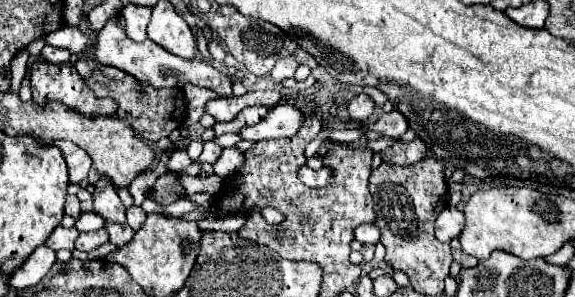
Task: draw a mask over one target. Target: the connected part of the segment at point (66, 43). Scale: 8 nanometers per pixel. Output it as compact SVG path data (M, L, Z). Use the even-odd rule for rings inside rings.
M64 25L54 33L48 33L44 39L48 45L68 49L72 53L72 63L76 63L78 55L88 47L88 39L80 33L78 27L72 27L72 25Z

